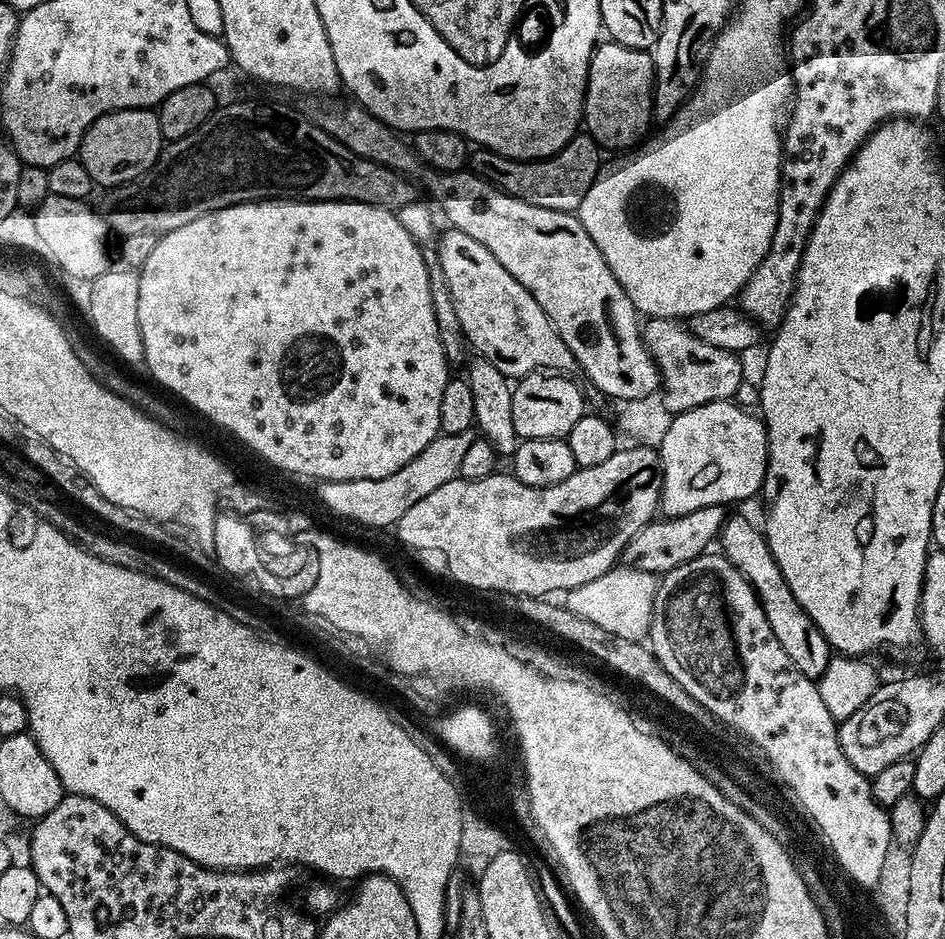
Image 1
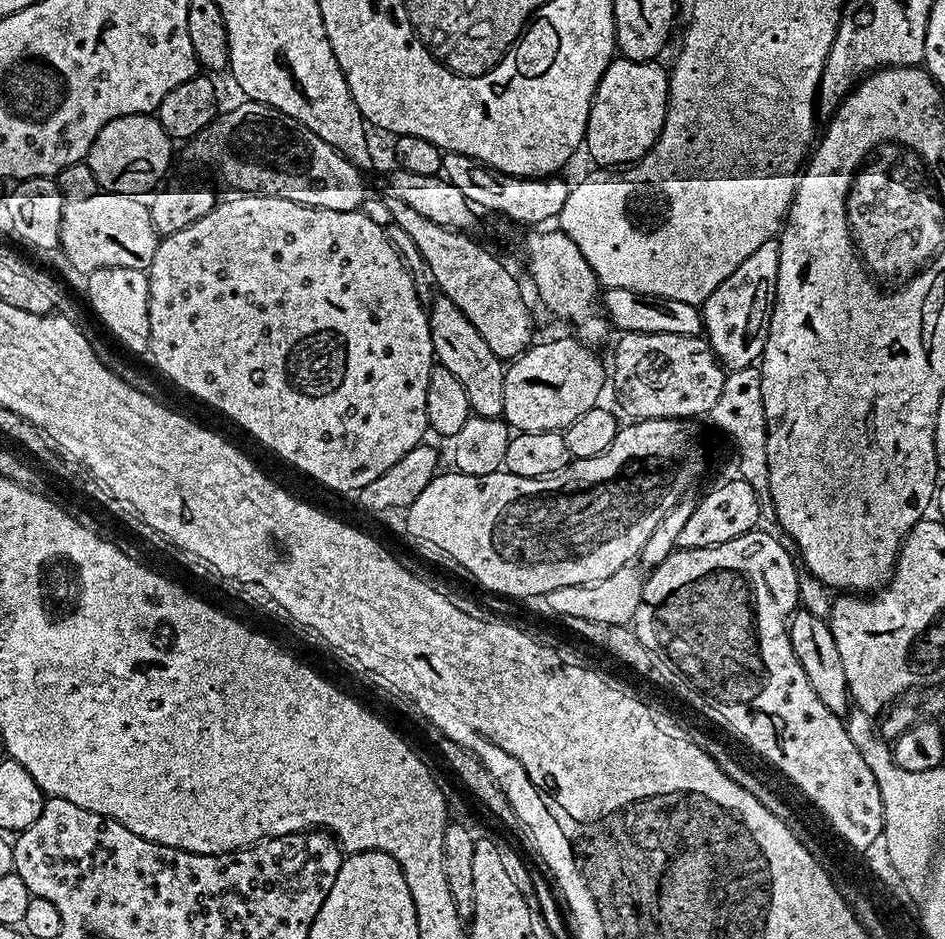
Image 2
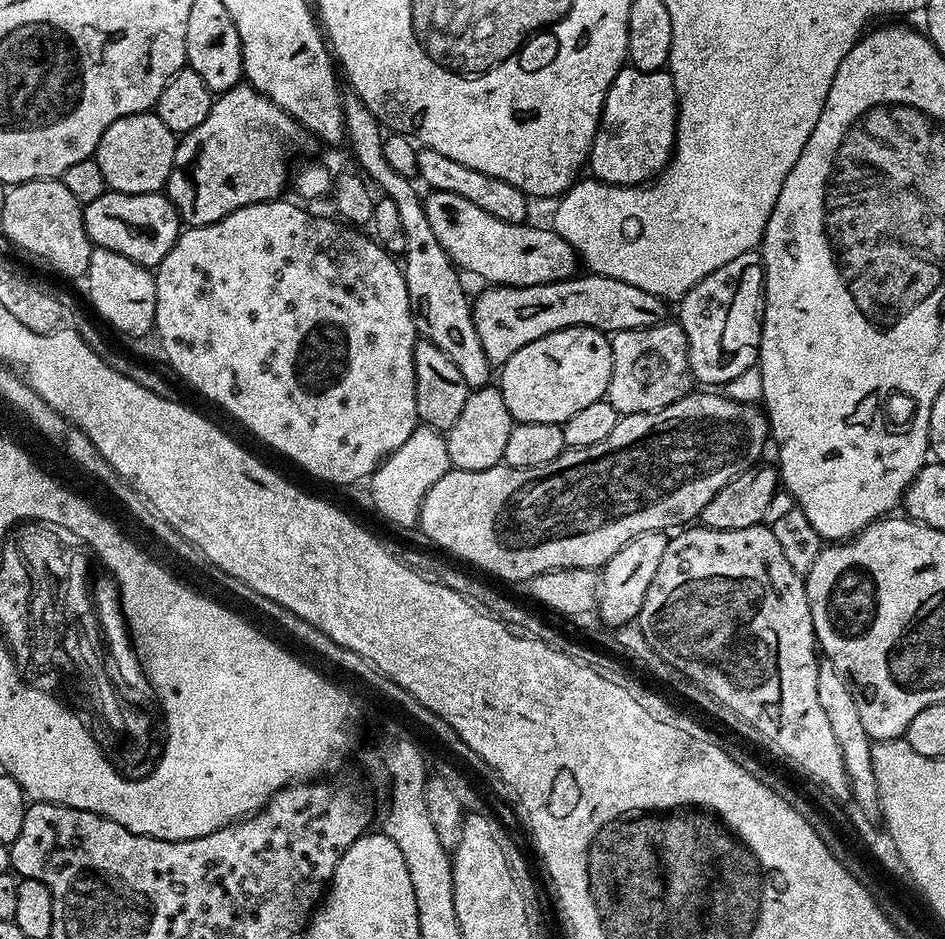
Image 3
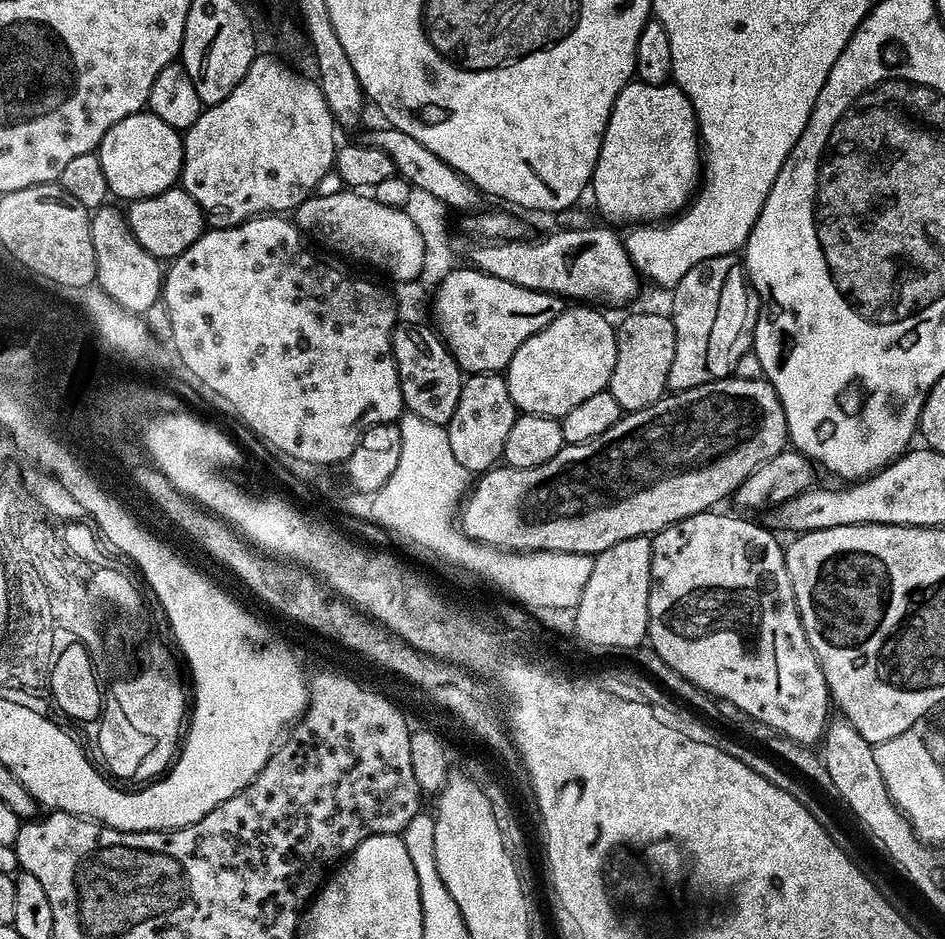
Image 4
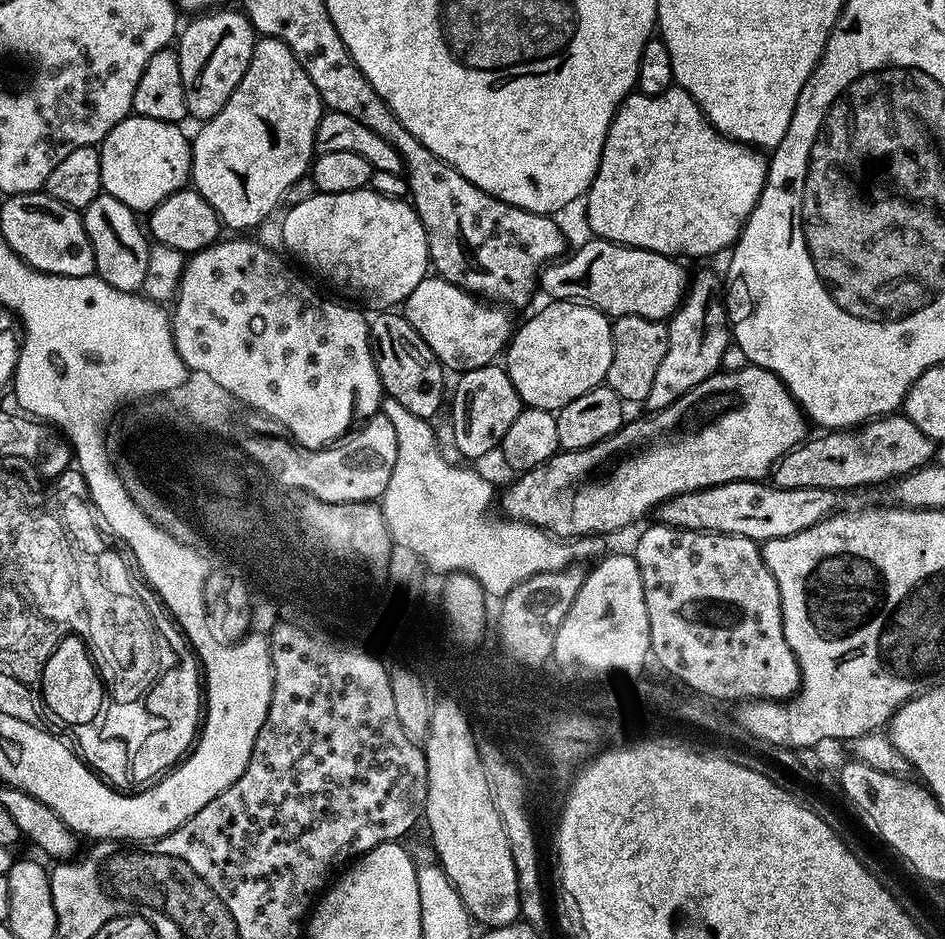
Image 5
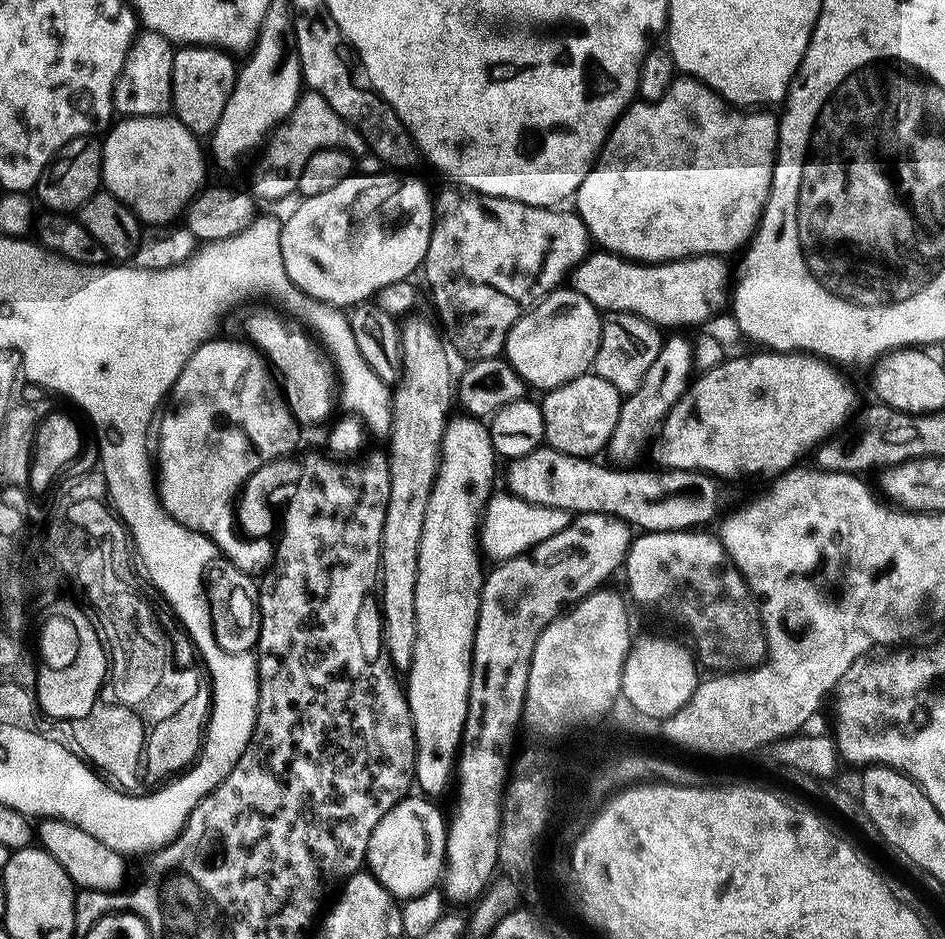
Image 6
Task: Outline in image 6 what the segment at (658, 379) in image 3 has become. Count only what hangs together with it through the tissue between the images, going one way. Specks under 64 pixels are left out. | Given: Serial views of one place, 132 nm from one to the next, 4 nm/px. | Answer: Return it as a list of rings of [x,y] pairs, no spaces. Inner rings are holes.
[[[633,312],[607,313],[600,321],[595,375],[606,378],[606,382],[610,382],[610,386],[622,394],[638,390],[638,386],[642,386],[642,378],[646,378],[646,370],[654,366],[654,358],[658,358],[661,347],[662,332],[657,325],[643,320],[641,316],[635,316]]]

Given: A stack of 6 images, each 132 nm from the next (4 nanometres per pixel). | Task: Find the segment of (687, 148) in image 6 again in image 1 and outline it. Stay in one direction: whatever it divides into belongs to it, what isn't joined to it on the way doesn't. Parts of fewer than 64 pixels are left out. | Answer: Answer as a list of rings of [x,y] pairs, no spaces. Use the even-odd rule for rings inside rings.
[[[615,42],[597,44],[588,67],[582,124],[587,135],[596,139],[596,143],[604,150],[628,150],[639,145],[649,135],[648,127],[653,127],[654,124],[651,51],[627,48]],[[640,139],[642,140],[639,142]]]

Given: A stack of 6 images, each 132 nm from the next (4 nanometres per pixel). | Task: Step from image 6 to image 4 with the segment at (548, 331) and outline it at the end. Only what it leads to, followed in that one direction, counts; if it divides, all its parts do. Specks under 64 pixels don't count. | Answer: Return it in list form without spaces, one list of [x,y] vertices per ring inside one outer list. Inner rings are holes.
[[[568,306],[538,334],[526,338],[522,346],[514,354],[506,369],[506,379],[510,398],[516,403],[521,413],[530,416],[566,415],[574,406],[579,406],[586,398],[605,391],[610,382],[610,374],[614,370],[616,357],[616,330],[613,321],[608,321],[600,312],[595,312],[592,306]]]

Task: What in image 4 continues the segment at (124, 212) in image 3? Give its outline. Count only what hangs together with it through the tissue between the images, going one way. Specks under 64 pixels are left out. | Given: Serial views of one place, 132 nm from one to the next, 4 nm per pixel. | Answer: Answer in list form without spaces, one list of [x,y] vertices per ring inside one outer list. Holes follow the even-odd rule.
[[[173,186],[156,196],[133,200],[127,205],[128,225],[141,246],[161,262],[181,256],[206,231],[206,214],[183,187]]]

